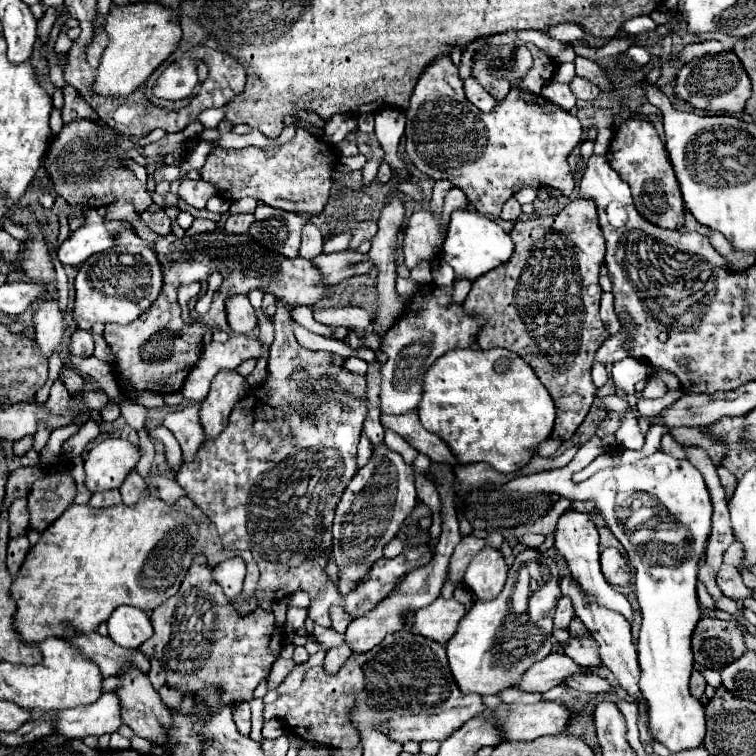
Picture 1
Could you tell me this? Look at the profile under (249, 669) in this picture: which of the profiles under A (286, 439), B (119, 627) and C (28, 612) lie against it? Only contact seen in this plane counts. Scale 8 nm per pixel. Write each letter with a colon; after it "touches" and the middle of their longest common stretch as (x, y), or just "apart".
A: touches (242, 614)
B: touches (152, 632)
C: touches (183, 579)

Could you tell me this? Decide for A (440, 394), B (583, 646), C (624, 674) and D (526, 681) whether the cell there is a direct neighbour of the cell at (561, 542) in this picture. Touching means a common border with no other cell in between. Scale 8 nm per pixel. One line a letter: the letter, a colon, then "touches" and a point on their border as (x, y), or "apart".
A: apart
B: apart
C: touches (596, 602)
D: apart

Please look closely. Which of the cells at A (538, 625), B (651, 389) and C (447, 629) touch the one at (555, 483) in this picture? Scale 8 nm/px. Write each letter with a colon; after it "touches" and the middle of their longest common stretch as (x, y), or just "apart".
A: apart
B: apart
C: apart

